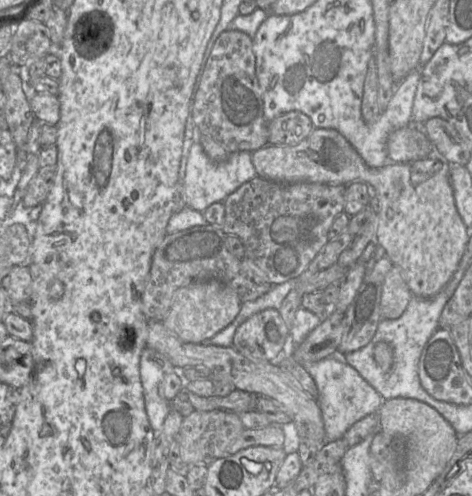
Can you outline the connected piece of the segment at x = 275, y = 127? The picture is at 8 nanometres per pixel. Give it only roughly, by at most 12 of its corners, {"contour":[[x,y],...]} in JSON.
{"contour":[[301,111],[268,122],[268,145],[295,145],[315,129]]}

